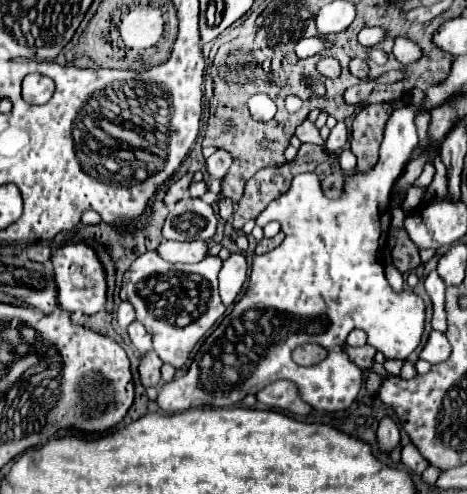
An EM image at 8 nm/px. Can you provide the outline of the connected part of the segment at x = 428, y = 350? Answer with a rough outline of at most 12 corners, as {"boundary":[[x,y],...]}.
{"boundary":[[433,330],[421,352],[429,364],[449,358],[447,336]]}

